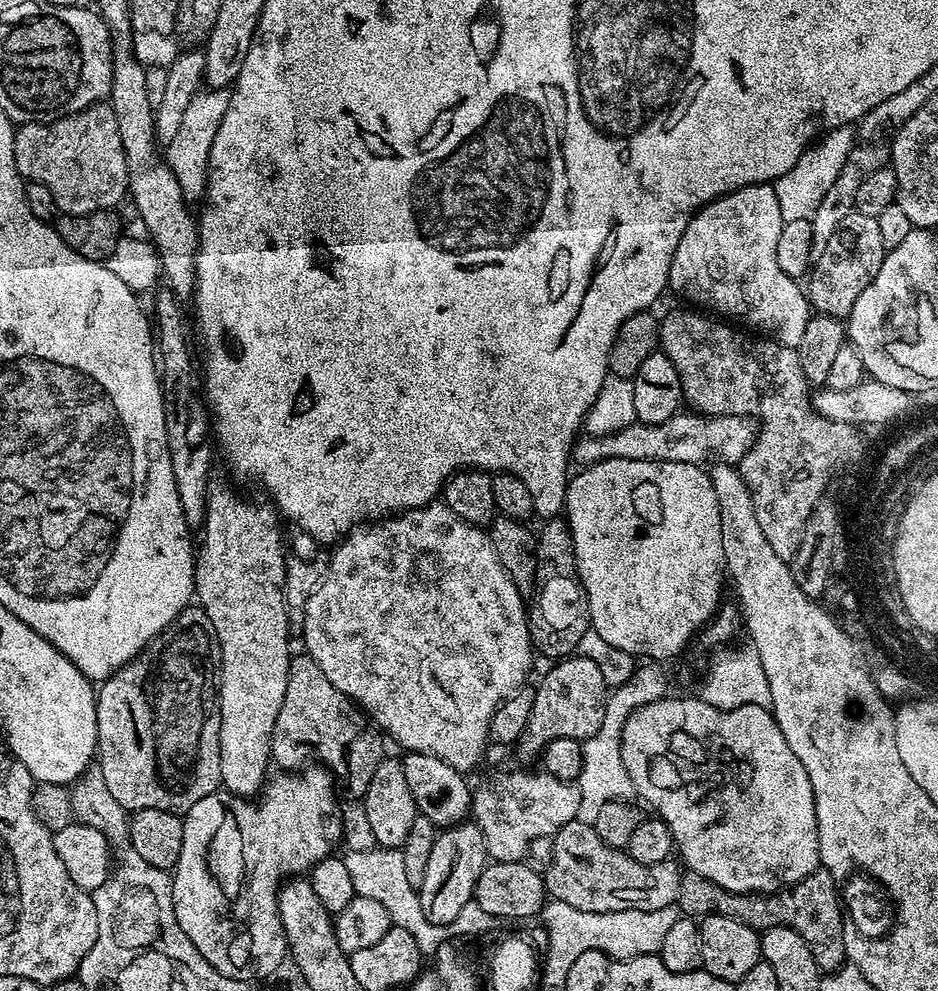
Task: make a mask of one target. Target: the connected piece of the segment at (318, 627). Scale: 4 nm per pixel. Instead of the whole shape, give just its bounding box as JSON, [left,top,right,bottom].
[302,502,532,774]

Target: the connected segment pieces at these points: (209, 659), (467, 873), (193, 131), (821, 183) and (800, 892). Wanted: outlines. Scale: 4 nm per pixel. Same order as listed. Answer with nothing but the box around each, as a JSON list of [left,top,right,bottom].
[[96,606,221,813],[418,822,489,925],[164,88,230,202],[774,127,858,222],[678,870,846,973]]

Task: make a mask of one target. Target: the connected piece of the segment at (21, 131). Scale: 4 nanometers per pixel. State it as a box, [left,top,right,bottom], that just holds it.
[14,102,129,216]

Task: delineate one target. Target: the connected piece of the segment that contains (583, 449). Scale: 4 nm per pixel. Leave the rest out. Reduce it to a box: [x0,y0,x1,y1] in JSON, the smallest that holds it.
[571,410,754,466]

